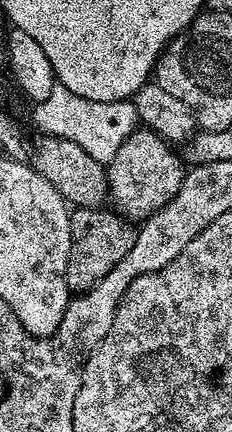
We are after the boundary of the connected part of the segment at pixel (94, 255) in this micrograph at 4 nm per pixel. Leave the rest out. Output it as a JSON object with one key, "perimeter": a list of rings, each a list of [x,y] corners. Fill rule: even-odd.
{"perimeter":[[[75,207],[71,211],[71,248],[67,262],[67,285],[72,292],[88,291],[129,249],[133,249],[133,241],[137,227],[132,220],[123,218],[118,211],[101,207]]]}

